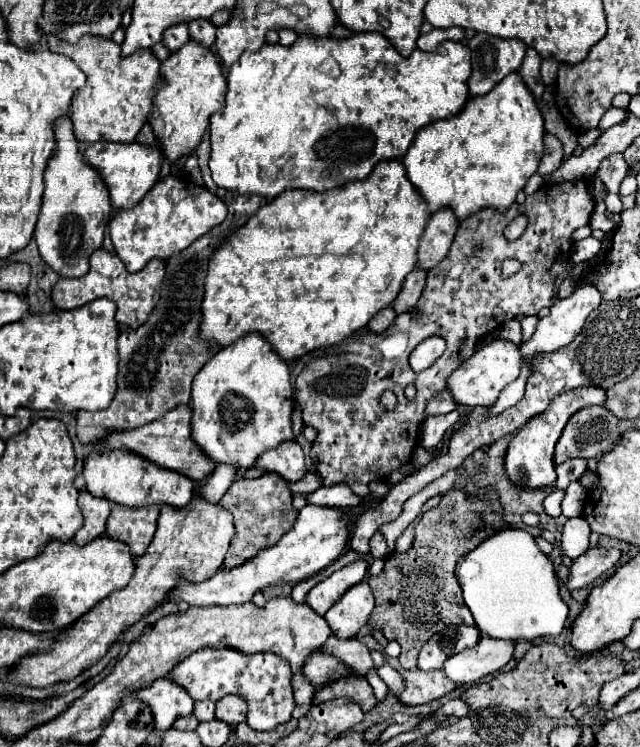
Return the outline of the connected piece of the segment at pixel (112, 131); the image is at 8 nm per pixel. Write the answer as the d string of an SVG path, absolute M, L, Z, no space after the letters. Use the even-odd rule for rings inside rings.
M51 33L47 35L47 45L51 51L69 57L87 75L87 85L75 91L75 99L71 101L75 135L81 141L135 141L147 123L155 91L163 83L161 61L153 51L139 49L135 55L121 57L121 45L97 35L85 35L79 43L65 43Z

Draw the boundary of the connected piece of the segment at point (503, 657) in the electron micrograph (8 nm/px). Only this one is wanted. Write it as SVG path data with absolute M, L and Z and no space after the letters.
M481 637L479 643L443 663L443 673L457 685L473 685L479 679L499 673L513 657L513 643Z

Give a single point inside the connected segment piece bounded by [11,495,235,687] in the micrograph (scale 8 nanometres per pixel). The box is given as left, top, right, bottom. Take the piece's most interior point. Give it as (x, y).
(192, 542)

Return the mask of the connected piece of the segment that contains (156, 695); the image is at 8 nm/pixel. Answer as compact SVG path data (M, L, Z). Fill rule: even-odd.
M165 675L163 679L155 679L151 687L145 687L139 691L139 699L143 699L155 717L155 727L161 731L167 731L175 719L187 717L193 713L193 699L171 679L171 675Z

